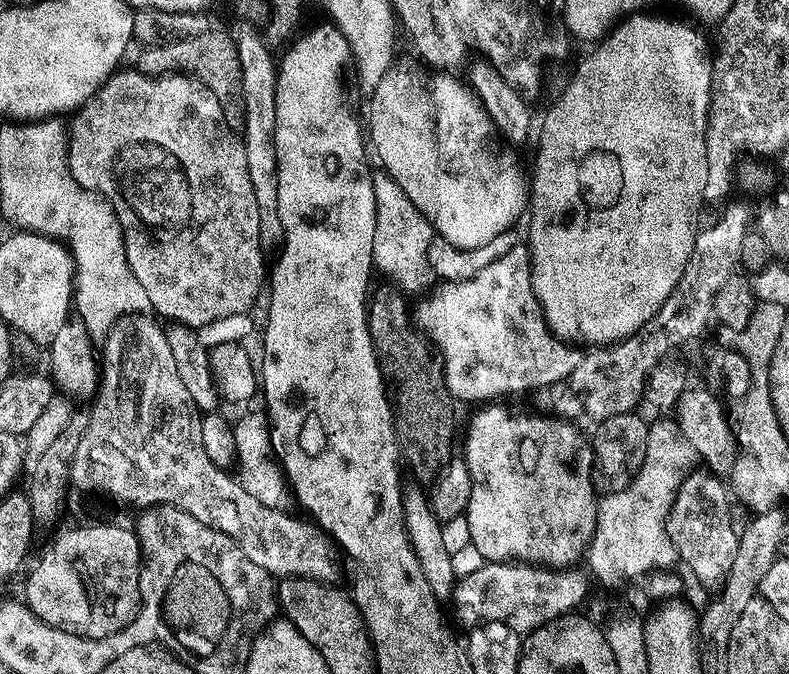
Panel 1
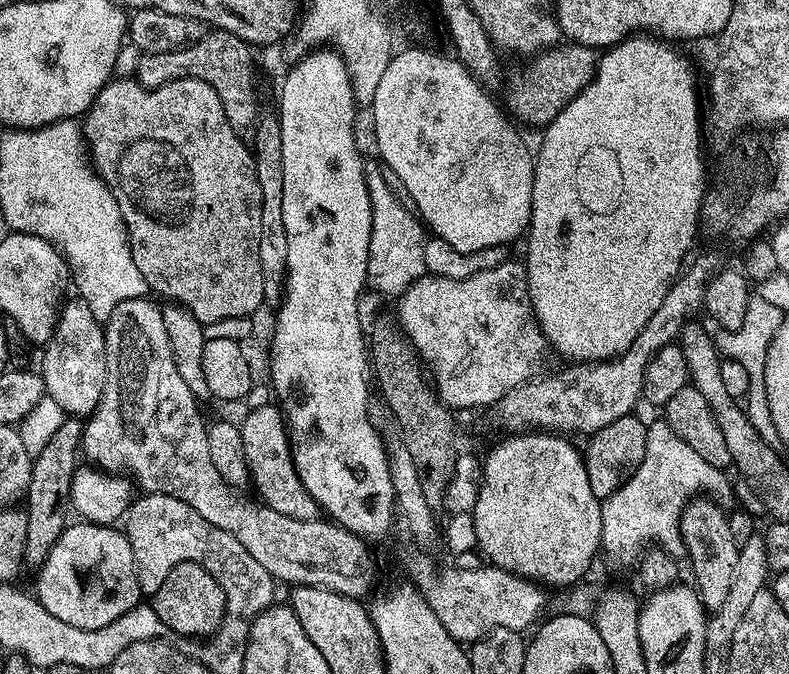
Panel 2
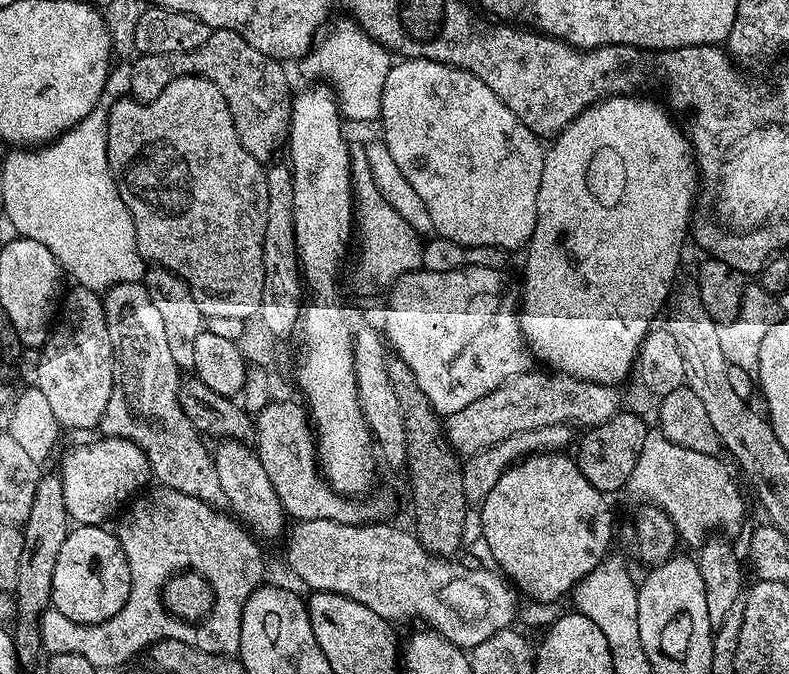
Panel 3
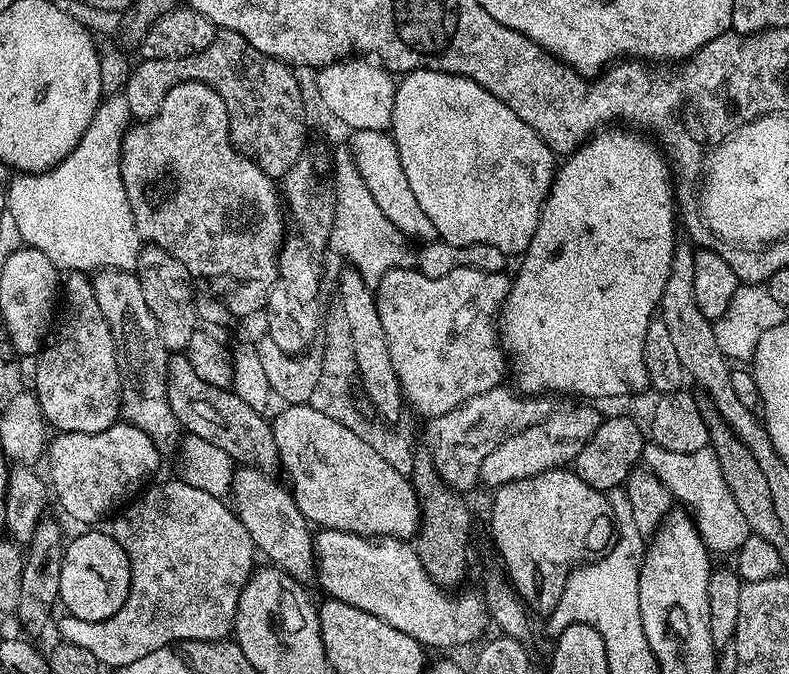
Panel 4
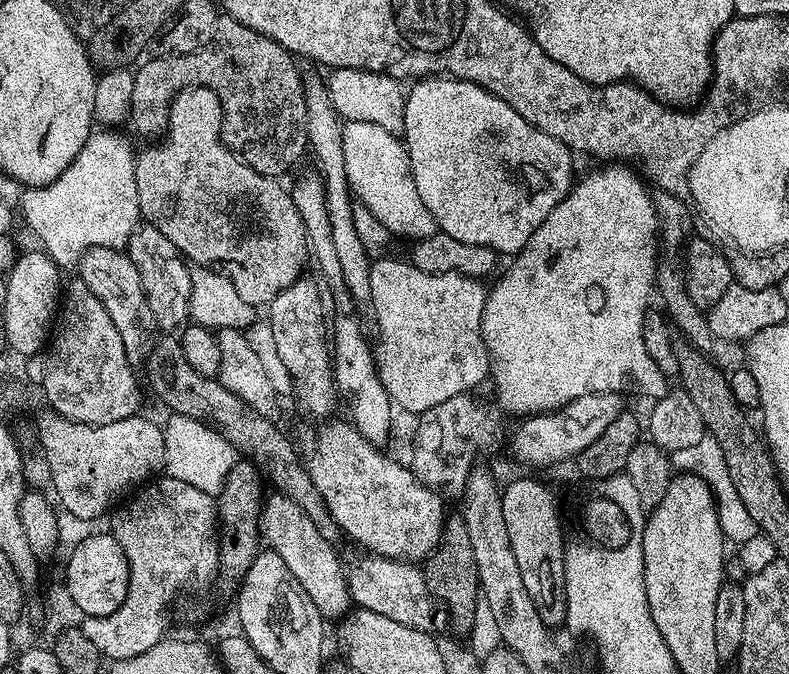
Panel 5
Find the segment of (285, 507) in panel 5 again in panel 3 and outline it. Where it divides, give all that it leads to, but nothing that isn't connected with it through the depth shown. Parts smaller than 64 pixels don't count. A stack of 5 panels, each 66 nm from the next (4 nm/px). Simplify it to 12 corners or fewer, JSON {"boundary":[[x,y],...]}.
{"boundary":[[215,446],[227,507],[257,537],[283,537],[286,513],[255,451]]}

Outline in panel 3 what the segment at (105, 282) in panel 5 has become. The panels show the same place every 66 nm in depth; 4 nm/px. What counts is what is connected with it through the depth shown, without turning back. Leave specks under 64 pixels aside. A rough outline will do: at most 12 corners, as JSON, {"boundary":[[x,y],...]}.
{"boundary":[[143,283],[103,293],[116,359],[98,428],[163,487],[225,503]]}

